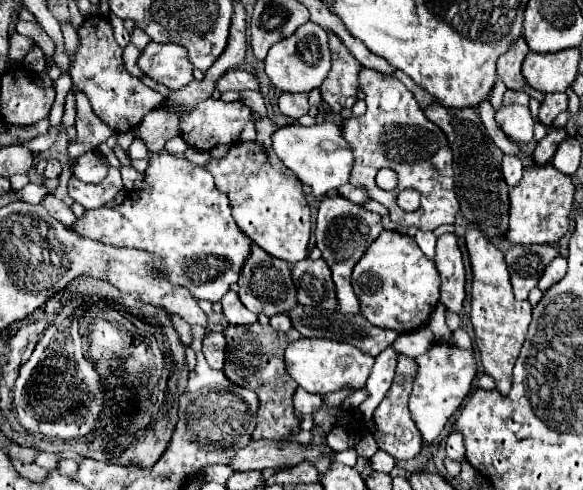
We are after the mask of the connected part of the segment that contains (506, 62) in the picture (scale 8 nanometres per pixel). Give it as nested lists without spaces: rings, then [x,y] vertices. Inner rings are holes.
[[[520,36],[518,42],[498,58],[498,76],[502,78],[502,82],[506,84],[506,88],[510,90],[520,90],[520,92],[526,92],[528,96],[536,98],[538,102],[544,102],[544,94],[530,88],[528,82],[524,80],[522,76],[522,62],[528,54],[528,46],[526,46],[526,40]]]

